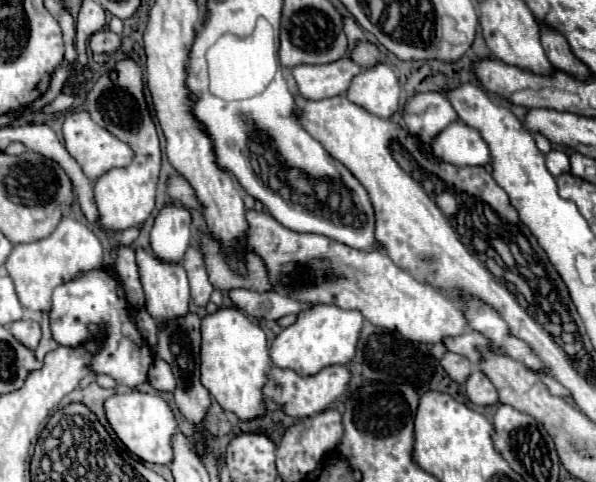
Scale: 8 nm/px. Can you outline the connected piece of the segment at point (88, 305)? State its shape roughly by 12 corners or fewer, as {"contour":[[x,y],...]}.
{"contour":[[107,268],[55,288],[51,332],[61,346],[105,328],[91,370],[119,386],[147,382],[153,352]]}

